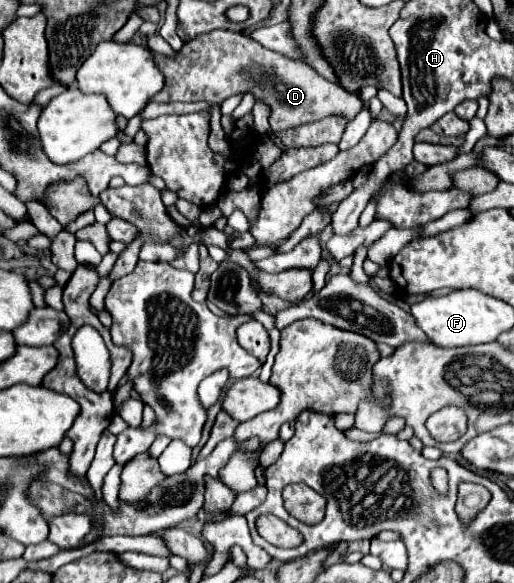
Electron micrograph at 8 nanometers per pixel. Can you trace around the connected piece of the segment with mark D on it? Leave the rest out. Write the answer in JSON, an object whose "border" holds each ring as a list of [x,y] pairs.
{"border":[[[213,31],[185,43],[173,59],[155,53],[155,61],[165,75],[165,87],[153,97],[153,101],[207,101],[221,105],[233,93],[251,91],[255,93],[255,99],[265,99],[271,105],[269,121],[273,133],[303,123],[313,123],[329,115],[353,121],[363,109],[363,103],[357,95],[327,81],[313,67],[281,53],[273,53],[243,33]]]}

